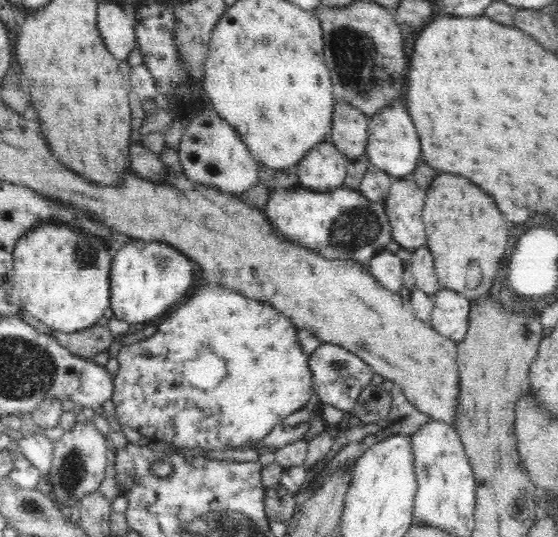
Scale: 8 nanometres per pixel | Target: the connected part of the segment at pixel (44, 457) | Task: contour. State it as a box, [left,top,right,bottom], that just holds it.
[16,433,53,477]

